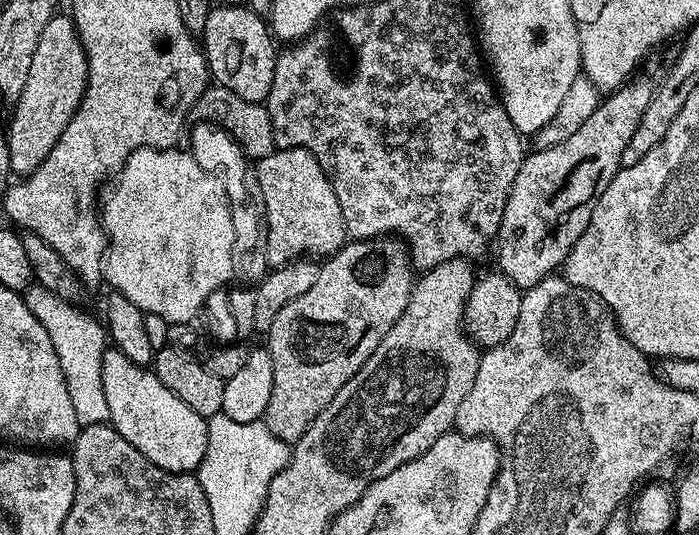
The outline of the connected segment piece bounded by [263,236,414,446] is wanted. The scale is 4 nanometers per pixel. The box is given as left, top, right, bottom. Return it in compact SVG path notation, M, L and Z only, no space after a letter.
M394 236L352 240L320 264L318 279L306 294L282 306L278 318L274 318L266 333L266 347L274 366L274 387L270 390L270 402L264 411L263 422L274 438L282 438L291 446L306 434L310 422L326 410L330 398L334 398L334 394L354 378L366 358L378 350L378 342L382 342L382 338L390 334L394 322L402 318L406 302L410 302L413 283L414 269L403 240Z

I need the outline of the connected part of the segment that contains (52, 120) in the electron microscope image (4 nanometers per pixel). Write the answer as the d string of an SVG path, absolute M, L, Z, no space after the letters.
M71 15L52 16L50 22L46 22L46 30L42 30L42 38L38 38L34 58L30 58L26 86L22 86L22 94L14 102L13 108L16 109L6 129L10 169L17 177L29 176L38 170L38 166L42 166L42 162L46 162L46 154L50 154L50 150L54 150L54 142L62 138L66 122L74 118L84 97L87 81L88 59L76 33L76 24Z

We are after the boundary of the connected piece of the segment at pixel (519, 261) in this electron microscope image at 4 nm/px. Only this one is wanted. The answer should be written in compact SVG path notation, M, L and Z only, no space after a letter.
M668 46L649 52L628 83L617 88L615 92L607 93L594 110L594 114L590 114L590 118L586 118L586 122L582 122L582 126L576 133L570 134L566 142L558 142L558 146L549 148L536 148L525 155L518 170L518 178L514 178L514 186L502 210L502 222L494 241L496 260L500 263L497 264L499 271L503 272L510 282L514 282L517 288L532 288L563 265L574 242L582 238L582 230L590 226L590 214L594 214L594 206L598 198L602 198L602 190L610 186L614 174L622 167L622 150L626 150L634 130L638 130L638 122L642 122L642 114L646 114L650 102L654 102L656 92L662 82L666 82L675 64L676 52L668 49Z

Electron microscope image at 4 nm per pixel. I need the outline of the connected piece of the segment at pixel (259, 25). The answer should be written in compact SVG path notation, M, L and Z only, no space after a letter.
M216 6L206 18L202 47L204 57L208 60L211 79L221 88L234 90L234 94L238 94L238 98L246 102L264 104L267 101L270 86L274 82L274 66L278 55L275 46L277 47L265 17L259 16L247 6Z

